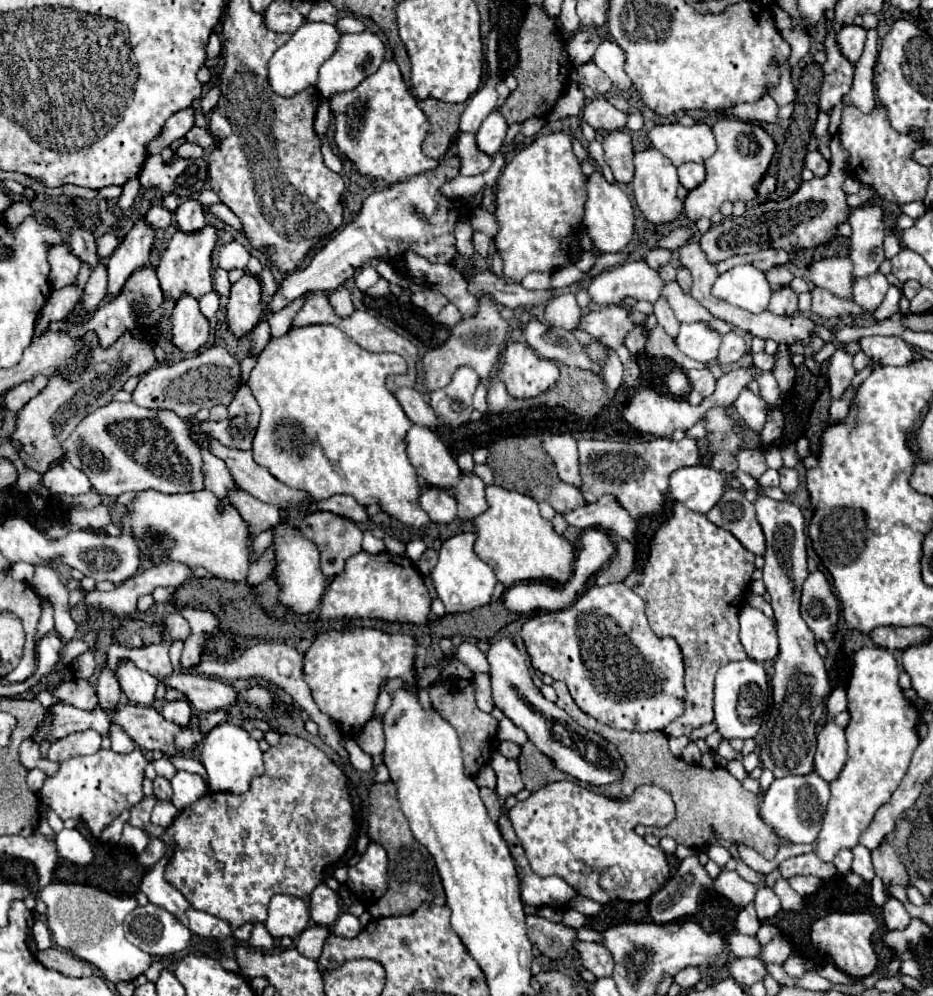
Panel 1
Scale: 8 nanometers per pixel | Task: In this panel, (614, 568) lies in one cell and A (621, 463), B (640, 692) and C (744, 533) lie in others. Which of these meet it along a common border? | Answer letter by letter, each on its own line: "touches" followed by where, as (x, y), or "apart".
A: apart
B: touches (608, 583)
C: apart

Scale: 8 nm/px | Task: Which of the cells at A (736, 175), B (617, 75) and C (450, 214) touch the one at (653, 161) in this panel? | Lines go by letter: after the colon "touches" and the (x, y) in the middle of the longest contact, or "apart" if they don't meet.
A: touches (683, 208)
B: apart
C: apart

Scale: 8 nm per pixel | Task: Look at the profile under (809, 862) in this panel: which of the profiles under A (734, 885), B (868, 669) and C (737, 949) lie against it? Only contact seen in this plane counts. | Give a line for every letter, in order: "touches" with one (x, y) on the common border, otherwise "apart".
A: apart
B: touches (822, 858)
C: apart

